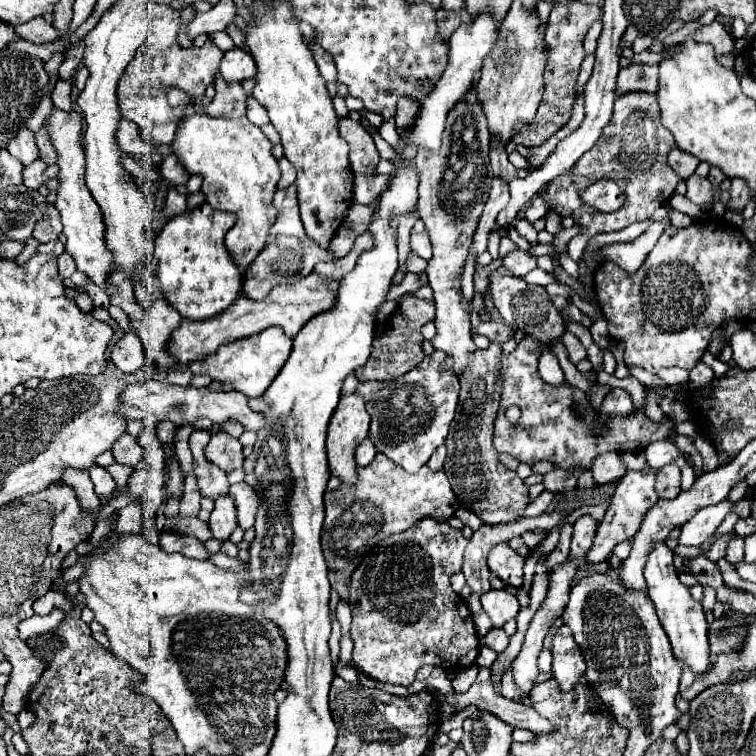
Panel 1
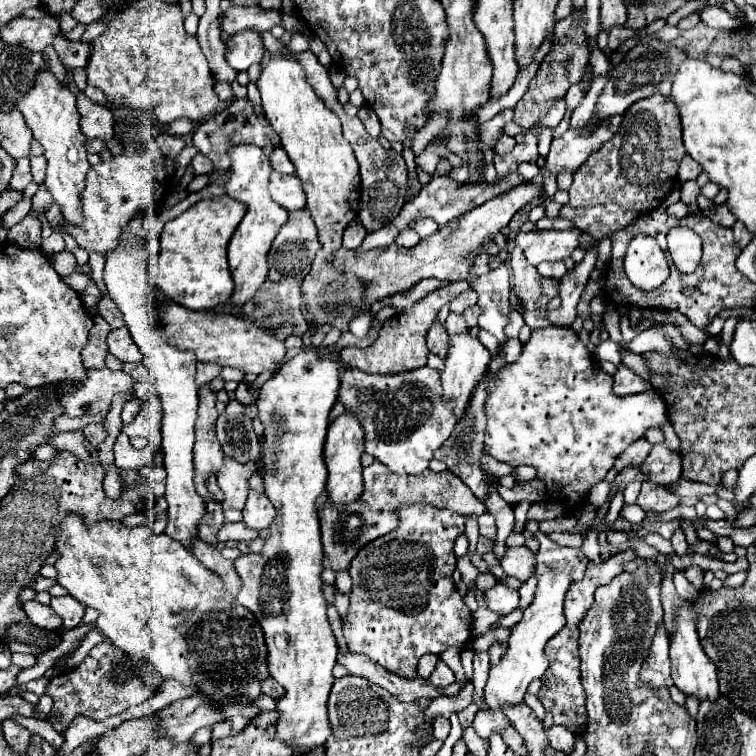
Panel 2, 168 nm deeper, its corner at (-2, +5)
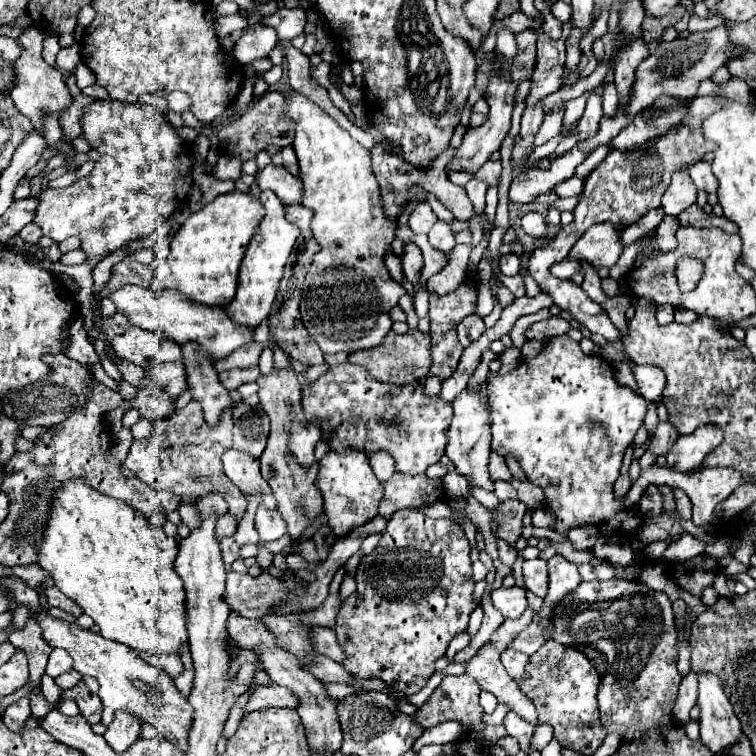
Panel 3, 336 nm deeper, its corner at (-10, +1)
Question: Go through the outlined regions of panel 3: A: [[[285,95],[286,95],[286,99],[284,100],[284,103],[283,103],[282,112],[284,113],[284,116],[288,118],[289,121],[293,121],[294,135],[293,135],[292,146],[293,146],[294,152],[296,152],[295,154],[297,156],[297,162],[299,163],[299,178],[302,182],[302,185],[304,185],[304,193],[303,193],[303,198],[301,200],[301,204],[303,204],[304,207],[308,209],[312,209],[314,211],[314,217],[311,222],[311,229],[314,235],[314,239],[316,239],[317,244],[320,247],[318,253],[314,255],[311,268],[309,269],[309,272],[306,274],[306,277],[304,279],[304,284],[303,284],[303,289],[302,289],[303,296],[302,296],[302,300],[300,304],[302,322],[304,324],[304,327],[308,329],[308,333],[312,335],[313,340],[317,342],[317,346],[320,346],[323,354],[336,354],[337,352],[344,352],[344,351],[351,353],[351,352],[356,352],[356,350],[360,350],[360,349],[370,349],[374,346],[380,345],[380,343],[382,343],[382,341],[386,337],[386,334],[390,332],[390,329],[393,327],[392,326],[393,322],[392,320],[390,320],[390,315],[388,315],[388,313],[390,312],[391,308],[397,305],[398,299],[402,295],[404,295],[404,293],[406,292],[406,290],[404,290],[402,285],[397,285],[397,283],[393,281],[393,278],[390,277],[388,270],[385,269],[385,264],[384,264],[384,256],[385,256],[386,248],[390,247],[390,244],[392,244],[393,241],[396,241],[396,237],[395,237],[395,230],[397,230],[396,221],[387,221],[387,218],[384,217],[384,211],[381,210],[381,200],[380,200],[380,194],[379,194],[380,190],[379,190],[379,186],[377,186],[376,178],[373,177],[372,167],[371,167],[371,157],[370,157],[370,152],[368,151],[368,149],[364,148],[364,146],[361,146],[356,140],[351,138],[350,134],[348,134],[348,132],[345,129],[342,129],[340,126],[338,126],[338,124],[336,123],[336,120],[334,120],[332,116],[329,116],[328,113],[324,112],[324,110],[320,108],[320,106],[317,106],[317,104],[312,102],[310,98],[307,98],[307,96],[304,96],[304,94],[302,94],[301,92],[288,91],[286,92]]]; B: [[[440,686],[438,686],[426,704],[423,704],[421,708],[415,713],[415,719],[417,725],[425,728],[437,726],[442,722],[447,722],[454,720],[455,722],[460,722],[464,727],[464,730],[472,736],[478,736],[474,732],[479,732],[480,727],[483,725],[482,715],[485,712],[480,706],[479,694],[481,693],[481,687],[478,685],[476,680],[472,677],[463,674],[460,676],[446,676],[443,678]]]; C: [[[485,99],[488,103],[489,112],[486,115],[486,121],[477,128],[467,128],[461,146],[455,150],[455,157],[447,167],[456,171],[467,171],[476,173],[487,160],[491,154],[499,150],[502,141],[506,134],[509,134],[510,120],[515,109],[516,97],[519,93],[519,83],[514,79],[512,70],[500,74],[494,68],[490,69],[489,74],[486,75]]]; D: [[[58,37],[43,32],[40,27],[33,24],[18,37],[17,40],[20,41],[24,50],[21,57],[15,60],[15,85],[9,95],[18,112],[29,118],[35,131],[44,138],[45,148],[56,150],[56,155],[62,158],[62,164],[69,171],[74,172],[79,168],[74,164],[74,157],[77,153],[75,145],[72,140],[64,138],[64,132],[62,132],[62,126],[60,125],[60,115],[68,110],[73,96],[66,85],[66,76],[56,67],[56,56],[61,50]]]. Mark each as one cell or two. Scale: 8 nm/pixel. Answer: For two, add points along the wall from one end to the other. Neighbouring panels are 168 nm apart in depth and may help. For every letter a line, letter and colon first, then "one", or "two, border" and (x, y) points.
A: one
B: one
C: one
D: two, border (47, 33), (42, 43), (42, 56), (46, 62), (55, 67)

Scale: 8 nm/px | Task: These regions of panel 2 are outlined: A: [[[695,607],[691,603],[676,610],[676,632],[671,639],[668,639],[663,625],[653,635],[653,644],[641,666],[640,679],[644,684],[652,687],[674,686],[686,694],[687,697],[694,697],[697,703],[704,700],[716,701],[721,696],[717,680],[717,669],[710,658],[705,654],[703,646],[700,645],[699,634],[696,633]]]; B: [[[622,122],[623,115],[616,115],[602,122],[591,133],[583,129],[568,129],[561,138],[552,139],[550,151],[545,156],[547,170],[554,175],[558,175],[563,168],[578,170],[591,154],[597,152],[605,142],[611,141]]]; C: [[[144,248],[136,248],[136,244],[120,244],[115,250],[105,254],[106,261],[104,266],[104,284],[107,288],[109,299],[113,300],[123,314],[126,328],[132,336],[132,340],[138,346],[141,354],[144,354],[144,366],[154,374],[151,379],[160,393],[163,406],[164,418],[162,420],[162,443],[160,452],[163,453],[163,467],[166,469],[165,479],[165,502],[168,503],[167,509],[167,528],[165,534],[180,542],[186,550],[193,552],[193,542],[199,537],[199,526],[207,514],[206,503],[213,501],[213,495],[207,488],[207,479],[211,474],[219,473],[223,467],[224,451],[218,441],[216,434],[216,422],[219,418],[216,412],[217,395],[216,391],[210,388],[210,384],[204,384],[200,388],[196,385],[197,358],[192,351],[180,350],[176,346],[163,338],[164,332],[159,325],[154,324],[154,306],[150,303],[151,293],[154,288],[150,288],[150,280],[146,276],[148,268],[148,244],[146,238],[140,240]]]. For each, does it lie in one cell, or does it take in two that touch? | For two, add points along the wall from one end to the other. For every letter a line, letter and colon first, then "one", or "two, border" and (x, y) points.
A: two, border (669, 639), (668, 656), (673, 683)
B: one
C: two, border (199, 388), (192, 465), (195, 490), (206, 501)

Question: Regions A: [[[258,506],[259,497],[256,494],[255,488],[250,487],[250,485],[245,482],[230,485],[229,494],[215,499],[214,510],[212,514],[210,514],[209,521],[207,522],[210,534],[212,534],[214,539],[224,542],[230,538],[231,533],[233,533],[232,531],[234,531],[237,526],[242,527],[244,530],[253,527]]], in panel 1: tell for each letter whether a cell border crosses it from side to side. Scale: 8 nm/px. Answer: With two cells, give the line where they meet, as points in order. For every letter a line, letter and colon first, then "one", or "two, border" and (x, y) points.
A: two, border (229, 494), (236, 510), (236, 522), (238, 525)

